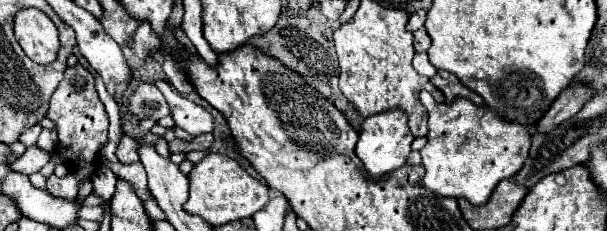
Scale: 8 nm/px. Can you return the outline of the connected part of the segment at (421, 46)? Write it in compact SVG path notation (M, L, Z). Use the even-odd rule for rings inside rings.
M425 28L417 30L413 36L415 36L415 52L427 52L429 46L431 46L431 38L425 32Z

